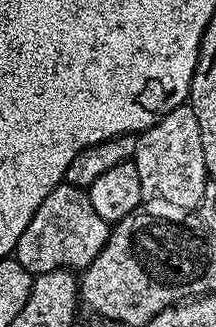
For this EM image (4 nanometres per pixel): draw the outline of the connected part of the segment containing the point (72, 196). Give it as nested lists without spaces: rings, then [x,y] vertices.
[[[60,185],[52,192],[48,192],[48,196],[44,196],[44,204],[36,208],[36,216],[32,216],[28,228],[24,228],[24,236],[20,236],[18,241],[16,261],[31,276],[53,270],[85,271],[86,267],[92,264],[92,260],[100,256],[104,244],[110,239],[111,229],[111,223],[106,222],[104,216],[99,216],[96,208],[92,208],[90,195],[83,187]]]

